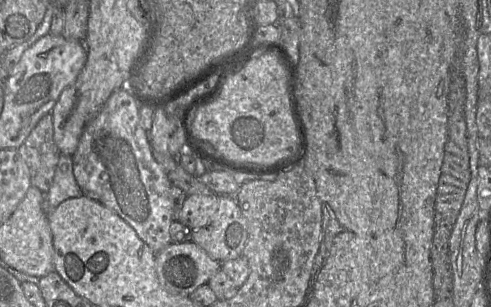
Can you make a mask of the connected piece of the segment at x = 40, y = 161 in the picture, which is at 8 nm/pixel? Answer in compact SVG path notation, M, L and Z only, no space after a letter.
M51 112L40 119L17 150L29 169L32 186L39 188L46 194L61 156L54 141L54 124Z

